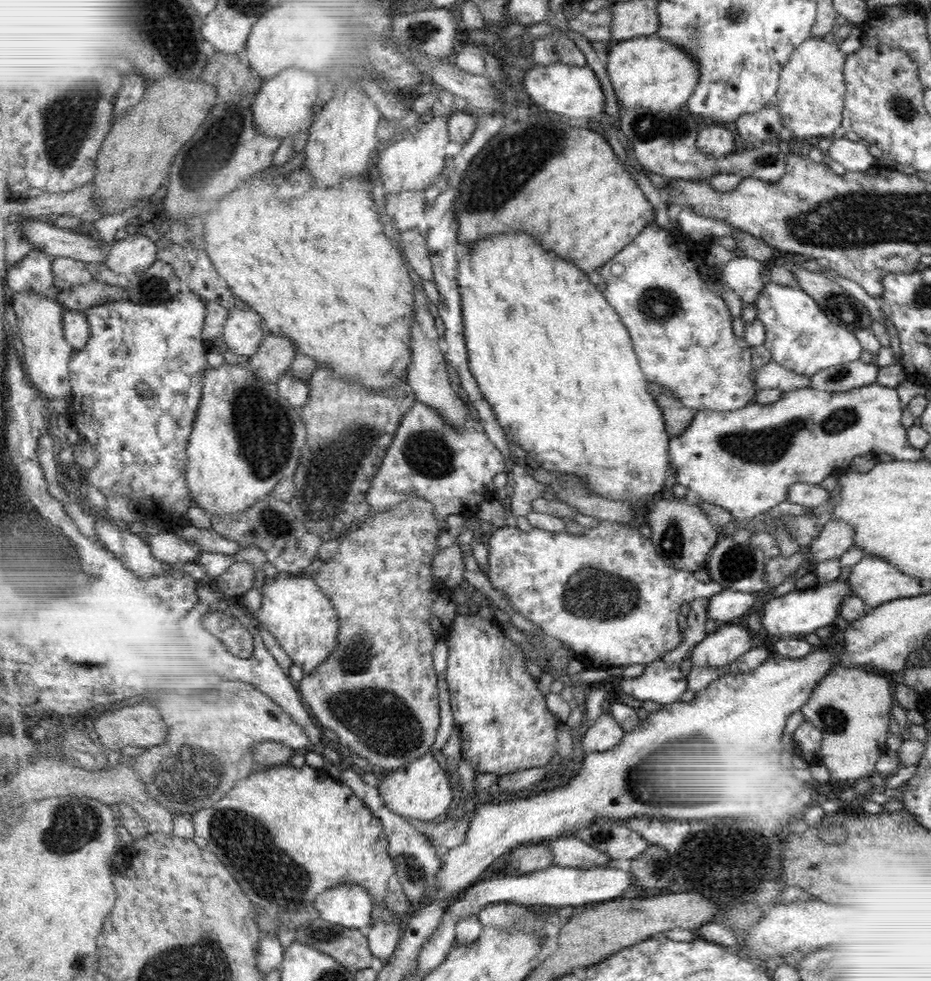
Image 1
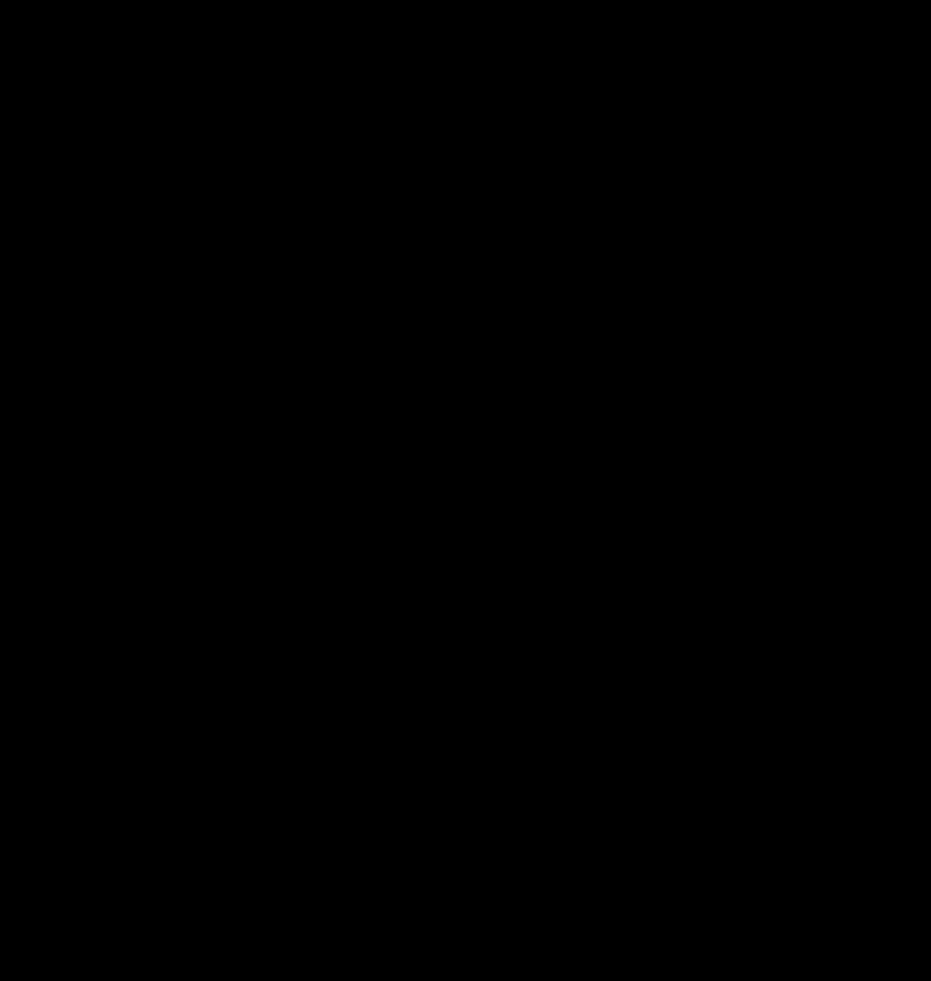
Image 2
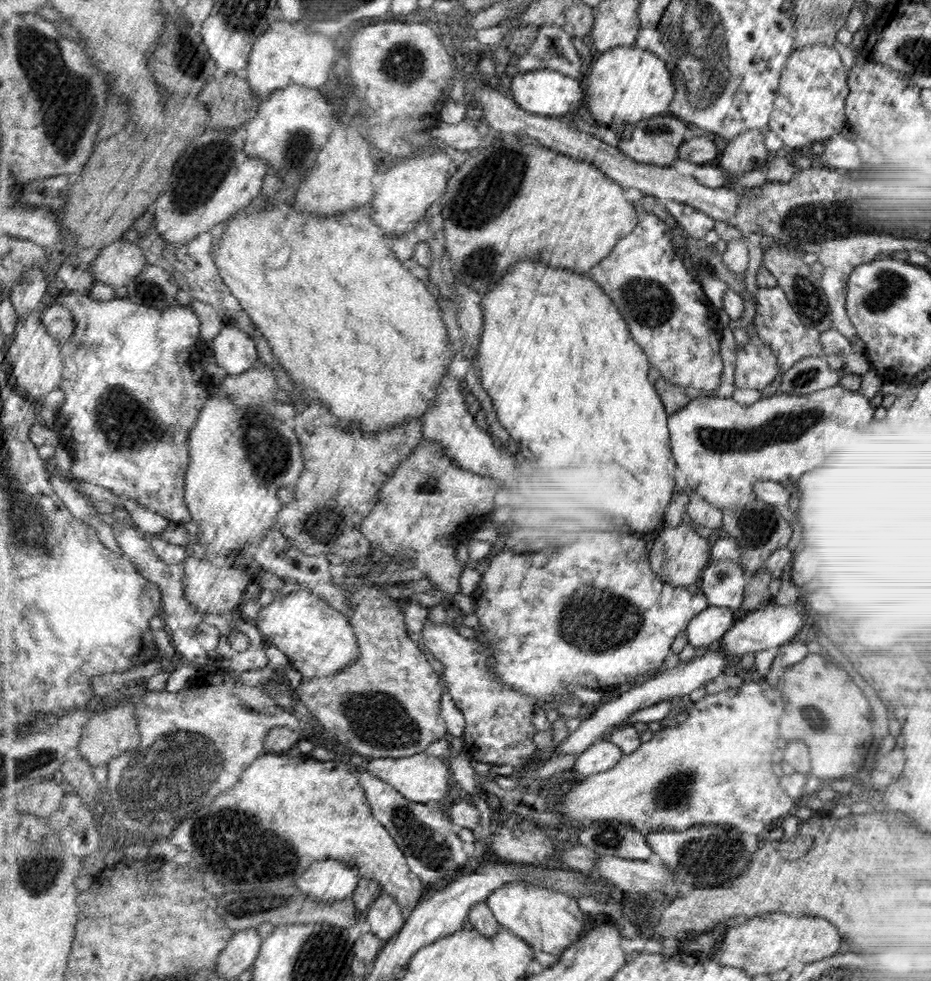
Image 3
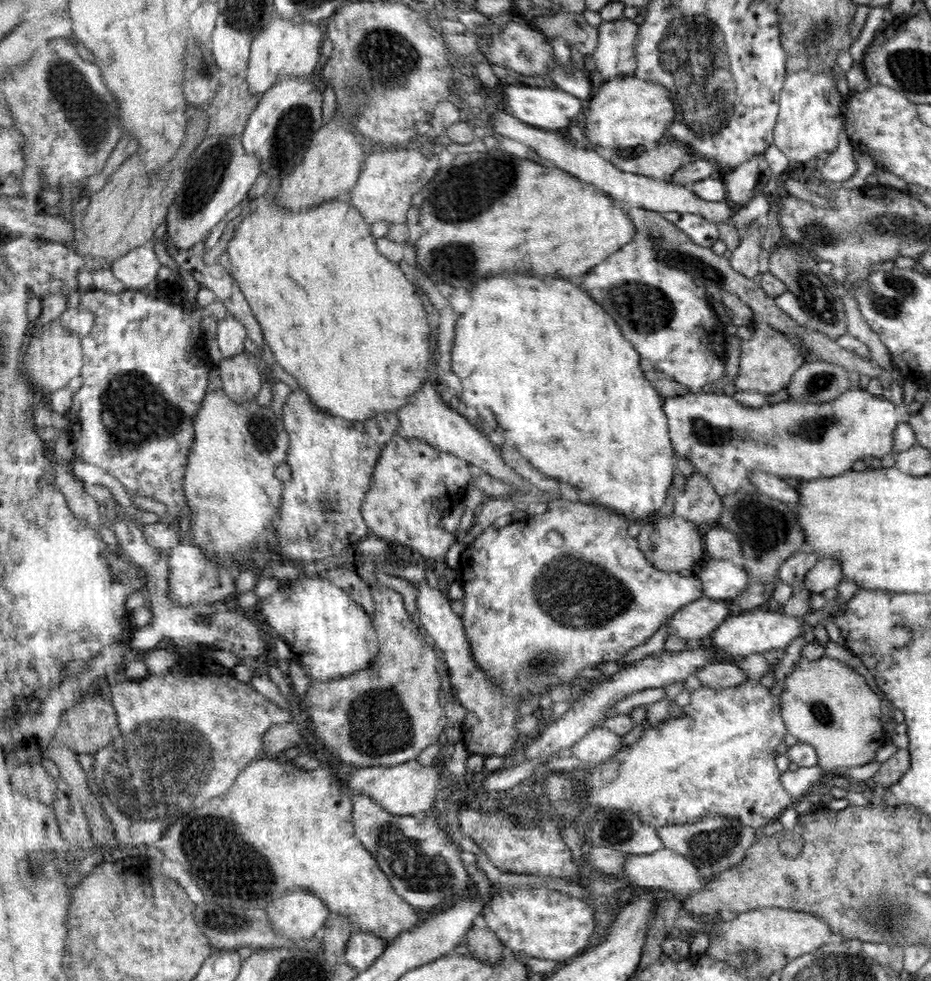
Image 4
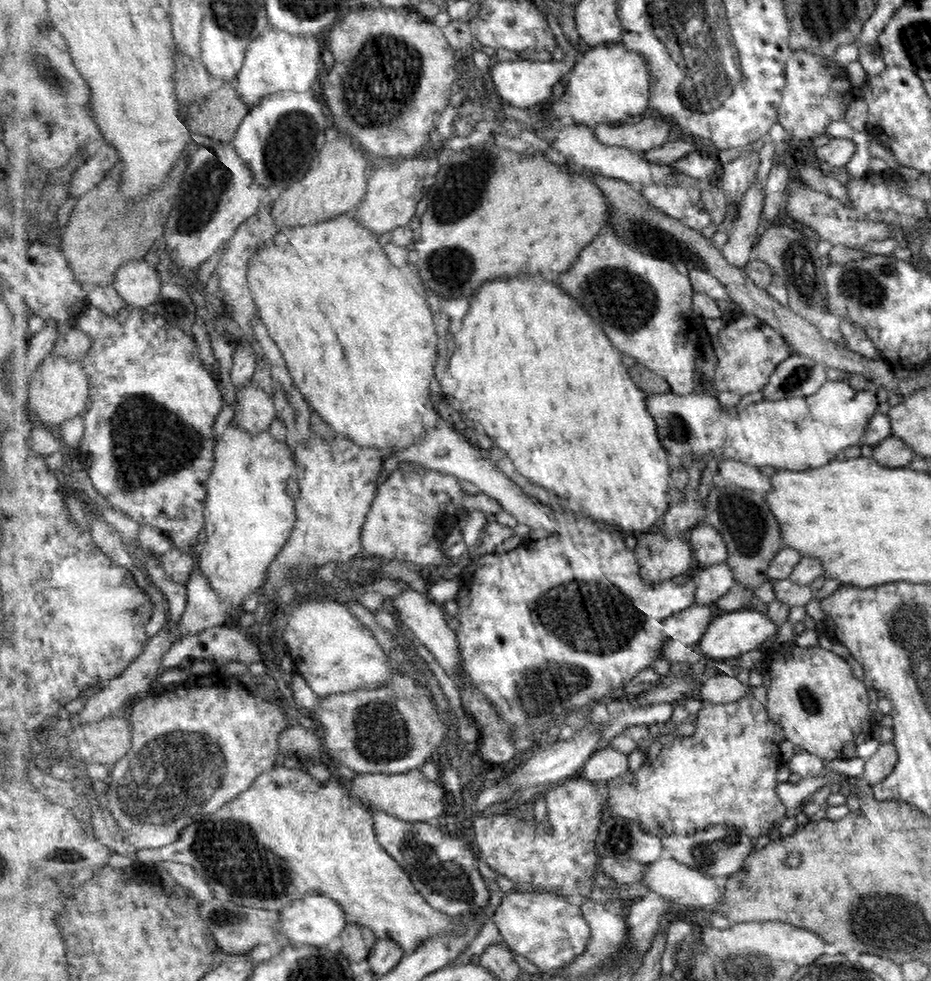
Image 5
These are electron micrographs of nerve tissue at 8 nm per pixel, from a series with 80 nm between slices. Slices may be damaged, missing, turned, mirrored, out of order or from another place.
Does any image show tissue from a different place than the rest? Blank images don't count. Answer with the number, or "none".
none

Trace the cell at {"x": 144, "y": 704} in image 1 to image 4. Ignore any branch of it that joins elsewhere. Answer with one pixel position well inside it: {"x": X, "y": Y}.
{"x": 85, "y": 730}

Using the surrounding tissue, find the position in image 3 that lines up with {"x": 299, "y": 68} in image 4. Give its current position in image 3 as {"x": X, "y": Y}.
{"x": 305, "y": 86}

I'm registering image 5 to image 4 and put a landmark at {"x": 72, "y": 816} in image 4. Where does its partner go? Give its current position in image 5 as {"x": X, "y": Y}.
{"x": 85, "y": 821}

